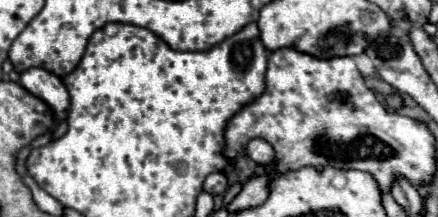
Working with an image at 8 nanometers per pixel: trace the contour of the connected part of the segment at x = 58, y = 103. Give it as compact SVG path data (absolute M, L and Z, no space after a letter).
M28 68L20 76L20 84L28 92L32 92L40 100L44 100L56 112L56 120L62 120L66 116L68 106L70 106L70 96L68 96L68 90L64 88L62 80L56 74L44 70L44 68Z

